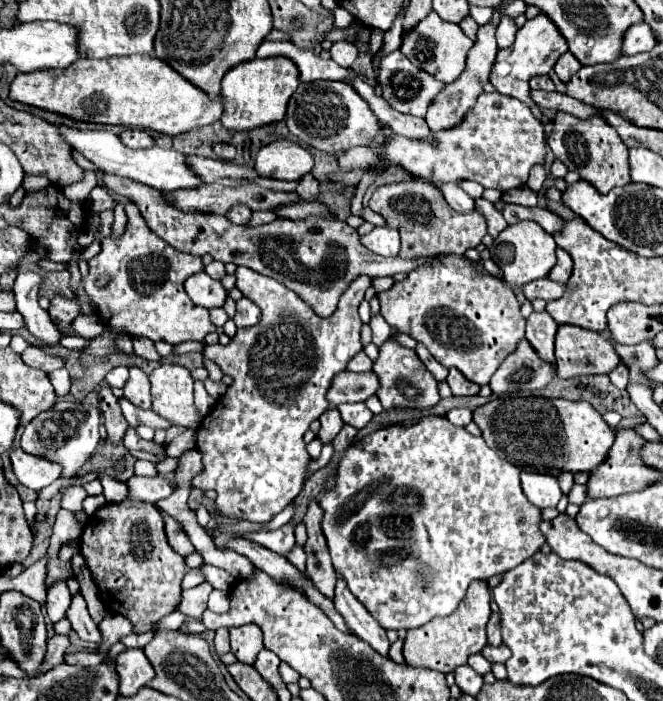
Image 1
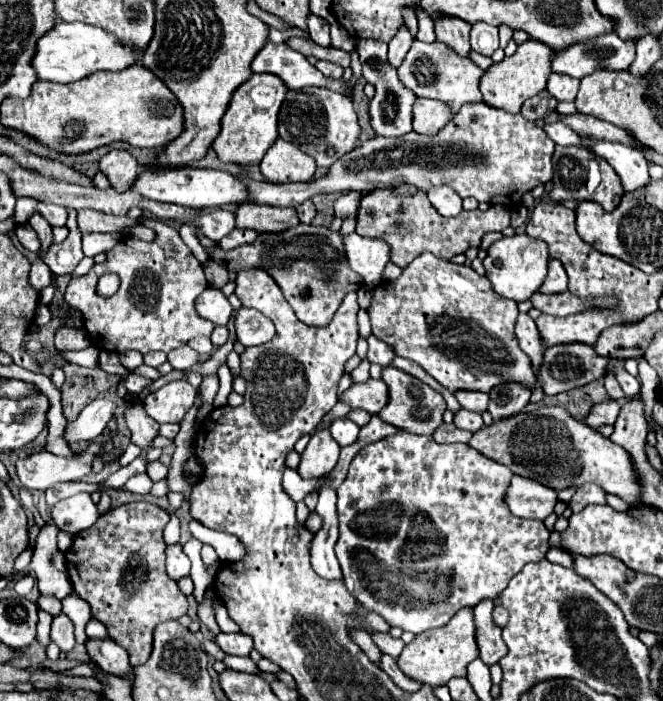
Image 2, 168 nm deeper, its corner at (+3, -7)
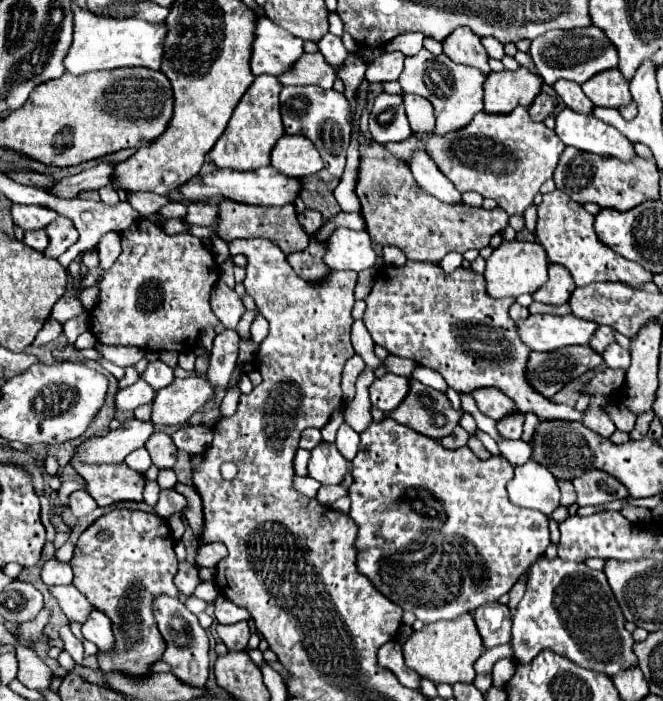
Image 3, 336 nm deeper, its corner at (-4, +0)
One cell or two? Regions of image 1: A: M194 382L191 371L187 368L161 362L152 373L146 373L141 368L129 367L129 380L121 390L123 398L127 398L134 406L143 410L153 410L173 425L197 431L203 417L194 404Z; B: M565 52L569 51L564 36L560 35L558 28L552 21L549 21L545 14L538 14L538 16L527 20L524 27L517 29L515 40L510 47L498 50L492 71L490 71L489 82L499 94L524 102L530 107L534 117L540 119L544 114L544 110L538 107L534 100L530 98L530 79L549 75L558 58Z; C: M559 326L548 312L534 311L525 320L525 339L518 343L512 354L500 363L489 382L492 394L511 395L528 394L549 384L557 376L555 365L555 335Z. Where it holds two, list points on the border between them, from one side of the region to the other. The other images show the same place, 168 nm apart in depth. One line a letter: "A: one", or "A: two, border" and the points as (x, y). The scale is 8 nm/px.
A: two, border (149, 373), (150, 391), (151, 409)
B: one
C: two, border (525, 338), (535, 352), (555, 370)

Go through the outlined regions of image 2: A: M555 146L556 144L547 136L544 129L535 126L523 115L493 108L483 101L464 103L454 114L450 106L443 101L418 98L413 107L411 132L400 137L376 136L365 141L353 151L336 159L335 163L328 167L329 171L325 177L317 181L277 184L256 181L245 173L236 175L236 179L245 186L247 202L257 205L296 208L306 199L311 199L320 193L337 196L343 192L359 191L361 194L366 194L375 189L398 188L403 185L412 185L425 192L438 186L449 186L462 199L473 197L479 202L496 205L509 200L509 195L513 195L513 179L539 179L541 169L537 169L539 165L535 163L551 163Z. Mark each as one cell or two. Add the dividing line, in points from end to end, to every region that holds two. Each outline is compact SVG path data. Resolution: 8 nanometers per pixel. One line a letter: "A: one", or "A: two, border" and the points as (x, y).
A: two, border (454, 114), (432, 136), (413, 130)

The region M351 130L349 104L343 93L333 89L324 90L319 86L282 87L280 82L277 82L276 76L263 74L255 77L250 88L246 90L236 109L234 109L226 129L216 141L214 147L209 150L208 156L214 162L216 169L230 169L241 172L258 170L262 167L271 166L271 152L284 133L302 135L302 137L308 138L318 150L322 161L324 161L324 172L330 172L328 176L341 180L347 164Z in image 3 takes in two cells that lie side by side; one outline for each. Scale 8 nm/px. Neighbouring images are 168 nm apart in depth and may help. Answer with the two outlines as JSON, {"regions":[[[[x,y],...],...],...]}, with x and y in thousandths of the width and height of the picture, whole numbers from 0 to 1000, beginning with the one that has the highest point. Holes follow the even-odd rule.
{"regions":[[[[397,106],[385,110],[353,155],[336,191],[314,217],[326,241],[371,245],[409,237],[409,217],[430,190],[421,147],[424,130],[425,123],[416,108]]],[[[481,123],[425,124],[421,134],[422,161],[431,191],[456,193],[465,197],[489,230],[489,245],[514,257],[523,234],[523,215],[529,197],[525,143],[502,127],[489,128]]]]}

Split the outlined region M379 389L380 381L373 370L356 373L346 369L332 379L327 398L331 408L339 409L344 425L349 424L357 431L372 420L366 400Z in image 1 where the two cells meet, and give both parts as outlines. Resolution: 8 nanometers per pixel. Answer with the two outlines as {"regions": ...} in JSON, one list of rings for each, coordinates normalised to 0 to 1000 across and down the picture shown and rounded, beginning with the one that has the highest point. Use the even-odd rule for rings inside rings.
{"regions":[[[[523,526],[501,541],[493,568],[499,582],[520,575],[551,573],[567,563],[573,544],[563,528],[554,531],[526,531]]],[[[551,573],[520,575],[510,579],[510,583],[519,606],[526,605],[537,615],[549,611],[561,599],[561,588],[555,585]]]]}

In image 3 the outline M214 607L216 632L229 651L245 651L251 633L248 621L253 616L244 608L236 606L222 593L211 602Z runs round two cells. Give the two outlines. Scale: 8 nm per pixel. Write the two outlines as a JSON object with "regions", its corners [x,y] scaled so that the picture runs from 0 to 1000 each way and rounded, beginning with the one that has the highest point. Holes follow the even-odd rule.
{"regions":[[[[330,846],[318,860],[323,866],[324,889],[327,890],[347,892],[363,886],[374,889],[382,883],[374,870],[356,864],[348,856],[335,850],[335,846]]],[[[368,886],[347,892],[327,890],[326,902],[345,929],[370,929],[379,909],[377,896]]]]}

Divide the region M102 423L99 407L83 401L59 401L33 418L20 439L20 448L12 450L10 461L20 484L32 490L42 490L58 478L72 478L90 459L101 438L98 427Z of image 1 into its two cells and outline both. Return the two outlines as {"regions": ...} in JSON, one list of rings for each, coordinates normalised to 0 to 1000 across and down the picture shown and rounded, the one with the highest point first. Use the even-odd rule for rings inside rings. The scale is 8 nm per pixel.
{"regions":[[[[89,572],[75,583],[62,588],[50,596],[39,609],[30,626],[30,638],[41,648],[68,656],[86,659],[92,666],[92,682],[112,680],[125,663],[136,655],[152,625],[148,609],[154,603],[149,581],[128,576],[125,572]]],[[[33,638],[17,643],[15,658],[29,689],[51,700],[63,699],[92,682],[92,666],[86,659],[41,648]]]]}

